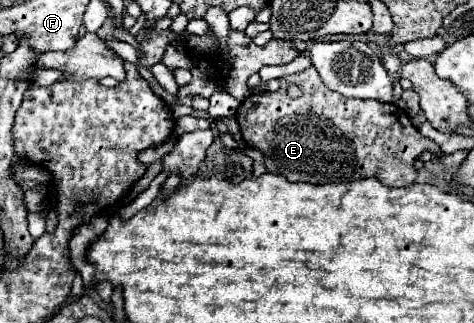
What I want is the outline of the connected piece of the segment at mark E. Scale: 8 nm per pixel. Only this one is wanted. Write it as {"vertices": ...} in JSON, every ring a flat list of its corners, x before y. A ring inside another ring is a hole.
{"vertices":[[314,66,282,76,278,82,278,92,250,94,236,112,244,142,264,154,264,166,270,174,310,184,352,182,376,176,382,184,396,188,414,184,414,162,422,152,440,154,440,148,418,132,404,110,380,100,344,98,324,86],[290,82,302,86,302,96,296,100,286,94,286,84]]}

